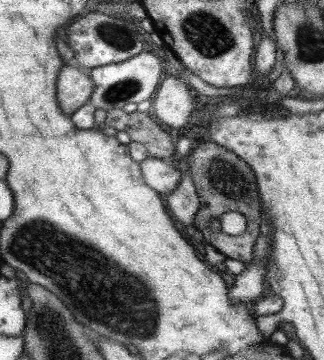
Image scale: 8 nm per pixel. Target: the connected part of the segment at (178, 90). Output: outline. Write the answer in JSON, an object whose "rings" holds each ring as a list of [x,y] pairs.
{"rings":[[[167,76],[150,98],[151,116],[160,124],[178,129],[187,122],[194,94],[180,76]]]}

